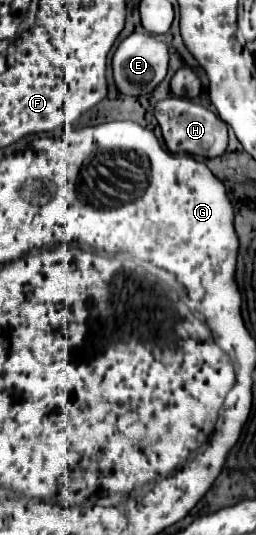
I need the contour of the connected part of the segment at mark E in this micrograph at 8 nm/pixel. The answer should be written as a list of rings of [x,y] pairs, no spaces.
[[[133,32],[131,36],[127,36],[113,54],[113,78],[123,94],[139,96],[153,92],[155,86],[167,76],[167,66],[169,66],[167,44],[145,32]]]

